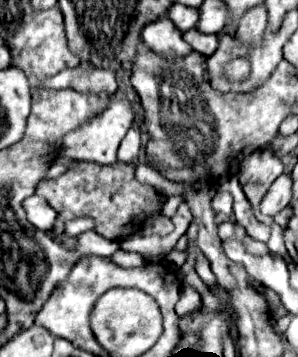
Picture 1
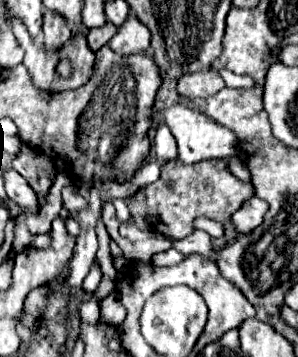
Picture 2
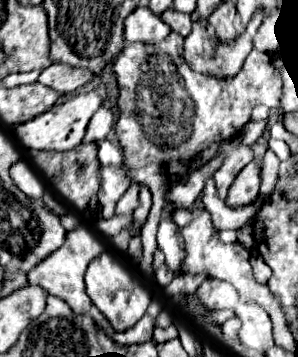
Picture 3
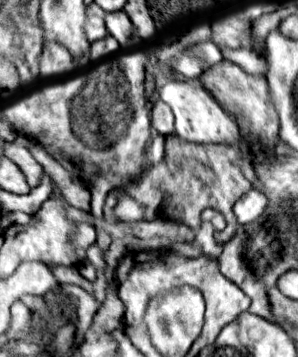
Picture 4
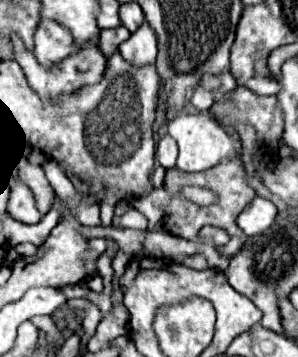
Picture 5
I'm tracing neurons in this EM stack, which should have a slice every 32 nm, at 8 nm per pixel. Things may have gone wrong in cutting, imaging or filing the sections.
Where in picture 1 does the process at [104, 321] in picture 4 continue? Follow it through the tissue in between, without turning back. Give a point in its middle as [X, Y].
[189, 299]

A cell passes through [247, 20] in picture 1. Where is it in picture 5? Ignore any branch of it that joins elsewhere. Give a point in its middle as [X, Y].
[53, 43]

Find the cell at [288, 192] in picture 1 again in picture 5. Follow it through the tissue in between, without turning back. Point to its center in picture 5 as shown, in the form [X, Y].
[22, 206]

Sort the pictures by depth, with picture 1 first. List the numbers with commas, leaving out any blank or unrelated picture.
1, 2, 3, 4, 5

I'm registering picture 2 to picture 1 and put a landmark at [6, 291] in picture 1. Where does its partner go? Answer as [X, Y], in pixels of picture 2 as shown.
[282, 286]

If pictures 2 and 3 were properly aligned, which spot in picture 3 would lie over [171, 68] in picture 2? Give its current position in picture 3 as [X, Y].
[100, 57]

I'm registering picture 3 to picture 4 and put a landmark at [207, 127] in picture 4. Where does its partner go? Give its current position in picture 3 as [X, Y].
[49, 136]

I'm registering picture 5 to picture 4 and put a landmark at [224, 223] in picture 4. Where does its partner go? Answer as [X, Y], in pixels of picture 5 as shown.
[228, 237]

